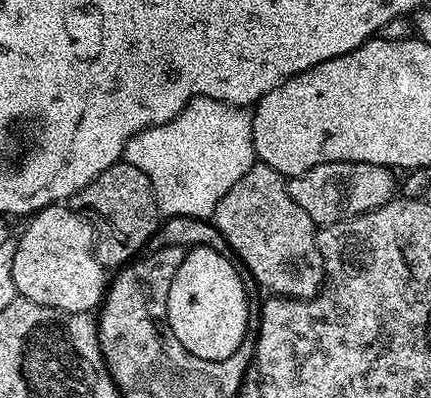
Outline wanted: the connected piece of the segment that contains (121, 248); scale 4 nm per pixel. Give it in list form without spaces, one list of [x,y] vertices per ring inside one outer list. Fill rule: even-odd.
[[[120,159],[99,177],[92,179],[92,183],[70,198],[68,204],[80,216],[88,219],[94,232],[96,259],[110,271],[133,262],[159,229],[160,214],[152,183],[148,175],[140,171],[140,167],[132,167],[125,159]]]

